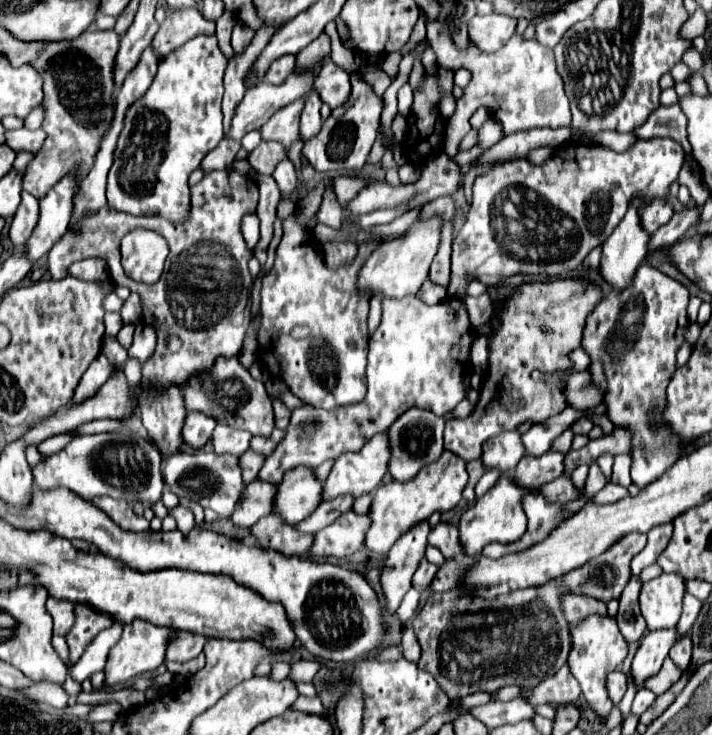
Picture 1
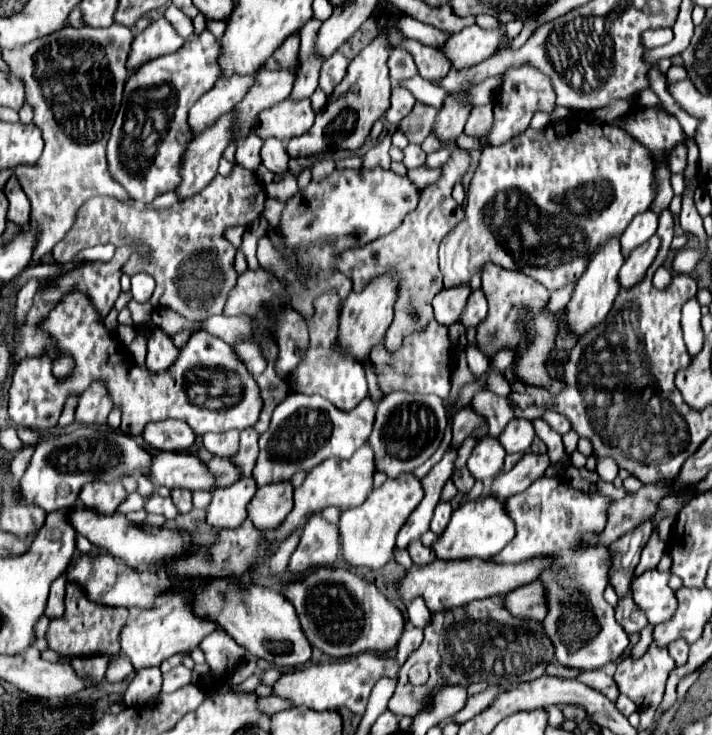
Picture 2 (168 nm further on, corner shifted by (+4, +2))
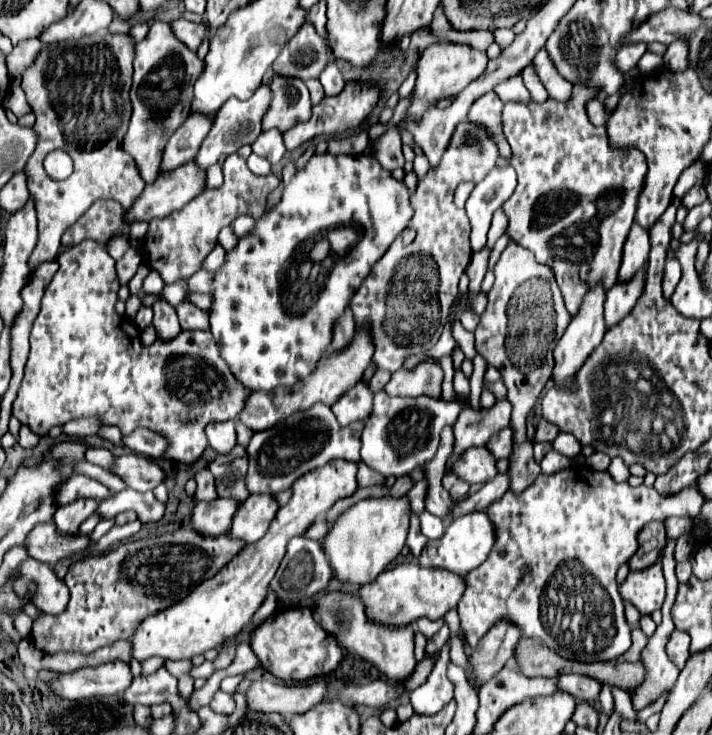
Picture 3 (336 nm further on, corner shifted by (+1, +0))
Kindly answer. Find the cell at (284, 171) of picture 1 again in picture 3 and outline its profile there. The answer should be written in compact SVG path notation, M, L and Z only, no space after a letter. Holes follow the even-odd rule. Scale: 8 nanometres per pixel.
M269 129L269 131L261 131L261 135L257 137L257 141L253 143L253 153L259 157L269 159L273 165L281 161L281 157L285 155L285 145L283 145L283 137L279 129Z

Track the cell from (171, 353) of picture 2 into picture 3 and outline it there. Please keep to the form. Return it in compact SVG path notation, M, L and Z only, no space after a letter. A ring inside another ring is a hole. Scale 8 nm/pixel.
M155 301L153 303L153 311L155 311L153 325L157 329L157 337L171 339L171 337L175 337L181 331L179 319L177 319L177 311L175 311L173 305L169 305L167 301Z

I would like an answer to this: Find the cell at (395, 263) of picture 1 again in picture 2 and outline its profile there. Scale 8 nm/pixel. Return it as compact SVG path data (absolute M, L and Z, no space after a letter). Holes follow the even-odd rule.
M386 271L372 277L360 293L352 291L346 297L340 313L340 333L338 333L338 343L342 351L348 351L358 361L364 361L364 357L370 353L370 347L376 345L380 339L384 339L394 319L394 303L398 299L398 287L400 279L392 271Z

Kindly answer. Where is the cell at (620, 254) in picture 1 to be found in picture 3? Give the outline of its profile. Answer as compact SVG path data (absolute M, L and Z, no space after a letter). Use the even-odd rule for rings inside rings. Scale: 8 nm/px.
M593 289L591 293L587 293L587 297L583 299L583 305L579 309L579 313L571 319L567 331L563 333L563 337L559 339L553 357L555 357L555 367L553 367L553 383L559 387L565 387L571 393L577 393L577 371L581 369L581 365L585 363L585 359L599 347L603 335L605 335L605 325L603 325L603 289Z

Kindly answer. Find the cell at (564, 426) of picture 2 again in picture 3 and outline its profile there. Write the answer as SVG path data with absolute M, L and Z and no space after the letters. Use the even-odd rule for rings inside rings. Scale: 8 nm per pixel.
M541 419L539 425L537 425L537 431L533 435L533 441L535 443L539 443L539 441L553 441L557 435L559 435L559 429L555 429L555 425L551 425L549 421Z

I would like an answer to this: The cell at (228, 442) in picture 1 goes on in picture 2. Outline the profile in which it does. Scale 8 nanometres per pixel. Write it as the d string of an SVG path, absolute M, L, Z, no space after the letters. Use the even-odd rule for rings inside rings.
M224 431L224 433L204 433L204 447L212 455L236 455L240 449L240 431Z

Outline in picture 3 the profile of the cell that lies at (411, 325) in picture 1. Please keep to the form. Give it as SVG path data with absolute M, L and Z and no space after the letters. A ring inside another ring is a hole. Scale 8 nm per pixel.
M313 405L311 409L289 417L287 421L271 427L263 433L255 433L251 443L247 445L249 455L249 471L245 477L249 493L257 495L275 495L285 491L297 481L303 473L323 467L331 459L347 459L358 464L357 483L359 488L382 484L385 478L367 467L359 457L361 449L361 429L363 425L347 425L339 427L335 415L327 405Z

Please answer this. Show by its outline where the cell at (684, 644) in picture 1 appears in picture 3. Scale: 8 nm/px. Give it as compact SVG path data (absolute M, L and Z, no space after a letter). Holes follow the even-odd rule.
M673 629L673 633L669 635L669 641L667 641L667 657L679 667L683 669L685 661L689 659L689 637L687 633L679 631L679 629Z

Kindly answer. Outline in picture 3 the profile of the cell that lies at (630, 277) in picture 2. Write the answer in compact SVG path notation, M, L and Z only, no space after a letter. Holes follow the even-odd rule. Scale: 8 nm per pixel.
M641 267L639 273L635 273L635 277L627 283L627 285L615 285L607 297L605 297L605 327L611 329L617 323L621 323L631 309L635 307L637 299L643 293L643 285L647 279L647 269Z

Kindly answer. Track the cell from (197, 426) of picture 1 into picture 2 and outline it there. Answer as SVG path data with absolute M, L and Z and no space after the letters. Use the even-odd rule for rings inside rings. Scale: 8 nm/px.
M164 419L156 423L148 423L144 427L142 439L160 451L184 451L190 449L196 441L196 433L186 421L180 419Z

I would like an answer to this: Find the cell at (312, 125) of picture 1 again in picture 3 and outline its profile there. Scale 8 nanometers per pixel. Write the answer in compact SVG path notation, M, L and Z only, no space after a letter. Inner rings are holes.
M275 75L271 79L271 105L263 115L263 131L279 129L287 131L299 121L307 121L311 117L311 99L309 89L301 79Z

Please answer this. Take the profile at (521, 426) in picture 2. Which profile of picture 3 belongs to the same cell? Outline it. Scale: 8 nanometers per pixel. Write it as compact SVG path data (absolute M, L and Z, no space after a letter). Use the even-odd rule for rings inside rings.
M501 429L499 433L491 435L491 439L487 441L485 445L489 449L489 453L495 457L495 459L507 459L511 455L511 449L513 449L513 433L511 429Z

